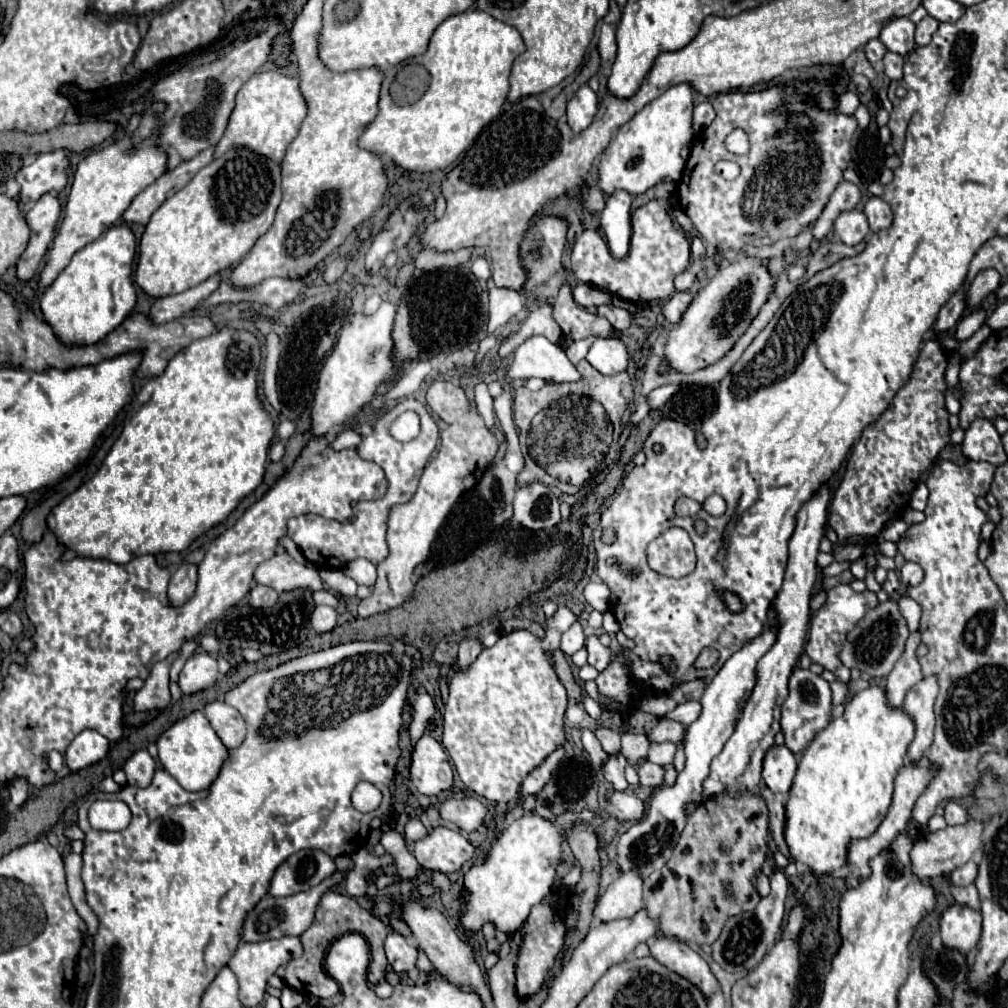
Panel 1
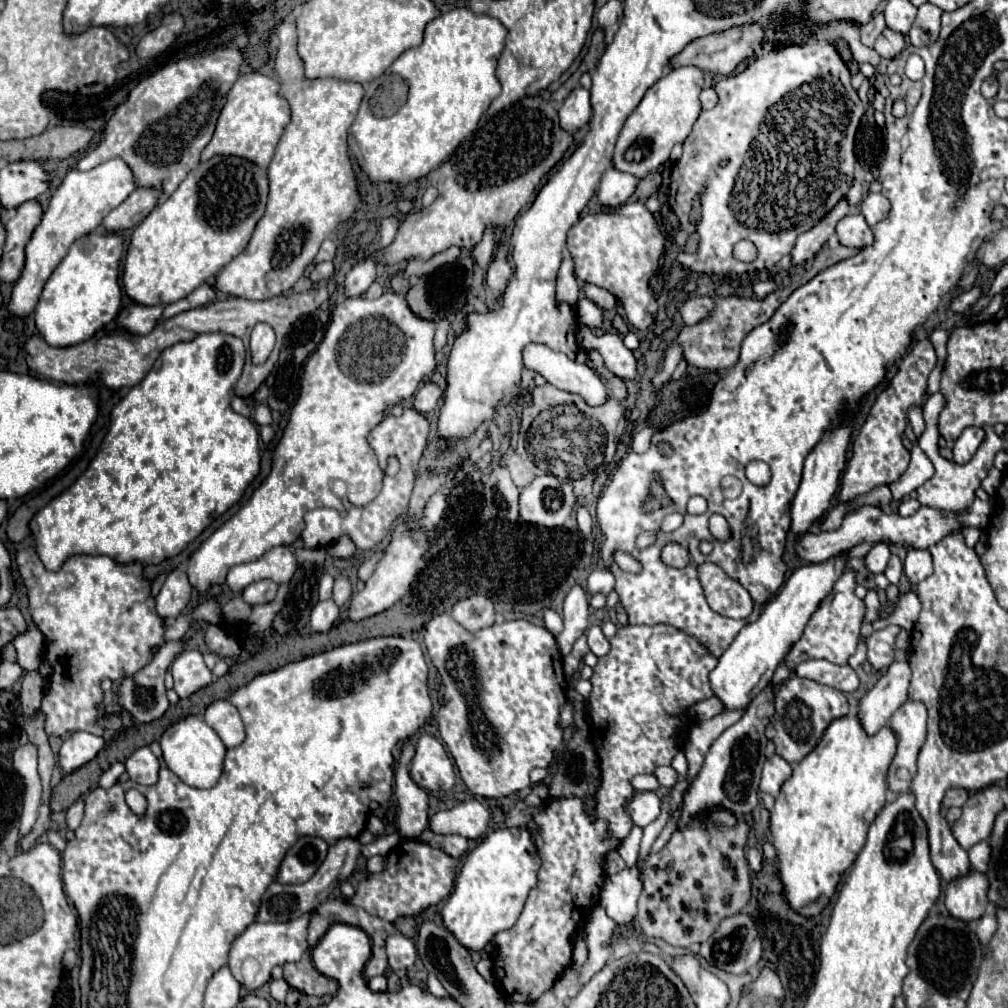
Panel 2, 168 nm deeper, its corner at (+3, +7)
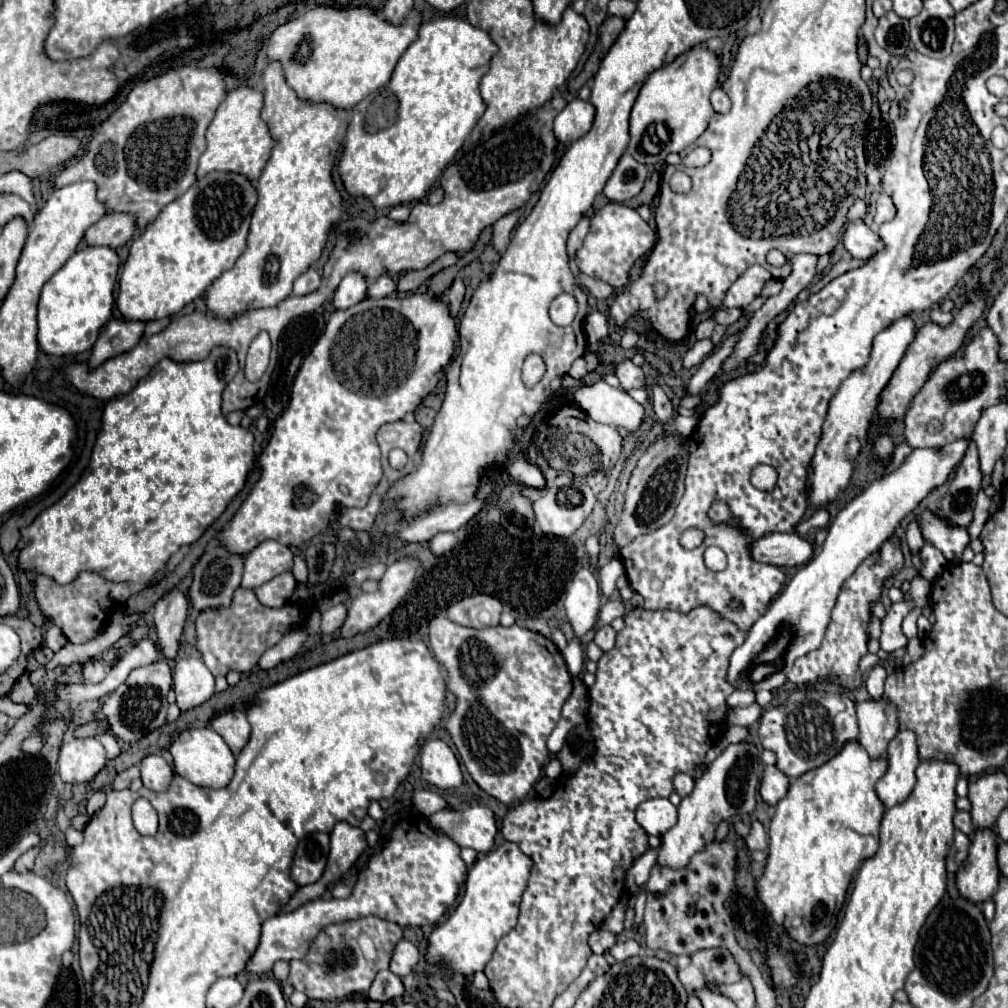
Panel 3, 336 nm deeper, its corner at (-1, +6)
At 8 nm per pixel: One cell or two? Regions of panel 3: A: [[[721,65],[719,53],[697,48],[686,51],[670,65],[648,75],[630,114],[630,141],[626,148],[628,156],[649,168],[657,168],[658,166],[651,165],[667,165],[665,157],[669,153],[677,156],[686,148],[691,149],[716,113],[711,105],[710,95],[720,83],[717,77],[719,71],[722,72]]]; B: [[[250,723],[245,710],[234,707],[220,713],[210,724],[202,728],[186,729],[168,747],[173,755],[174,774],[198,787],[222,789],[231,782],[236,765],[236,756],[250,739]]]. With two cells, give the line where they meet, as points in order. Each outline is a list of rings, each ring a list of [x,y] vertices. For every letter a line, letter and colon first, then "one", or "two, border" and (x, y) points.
A: one
B: two, border (209, 724), (223, 740), (235, 756)

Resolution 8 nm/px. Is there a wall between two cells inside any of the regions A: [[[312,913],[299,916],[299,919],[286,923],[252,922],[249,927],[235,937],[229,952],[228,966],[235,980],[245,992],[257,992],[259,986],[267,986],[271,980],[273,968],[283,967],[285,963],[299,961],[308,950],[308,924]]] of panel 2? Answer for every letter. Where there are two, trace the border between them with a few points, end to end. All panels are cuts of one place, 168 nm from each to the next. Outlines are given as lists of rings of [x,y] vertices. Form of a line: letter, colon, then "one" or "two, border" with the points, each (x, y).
A: one

